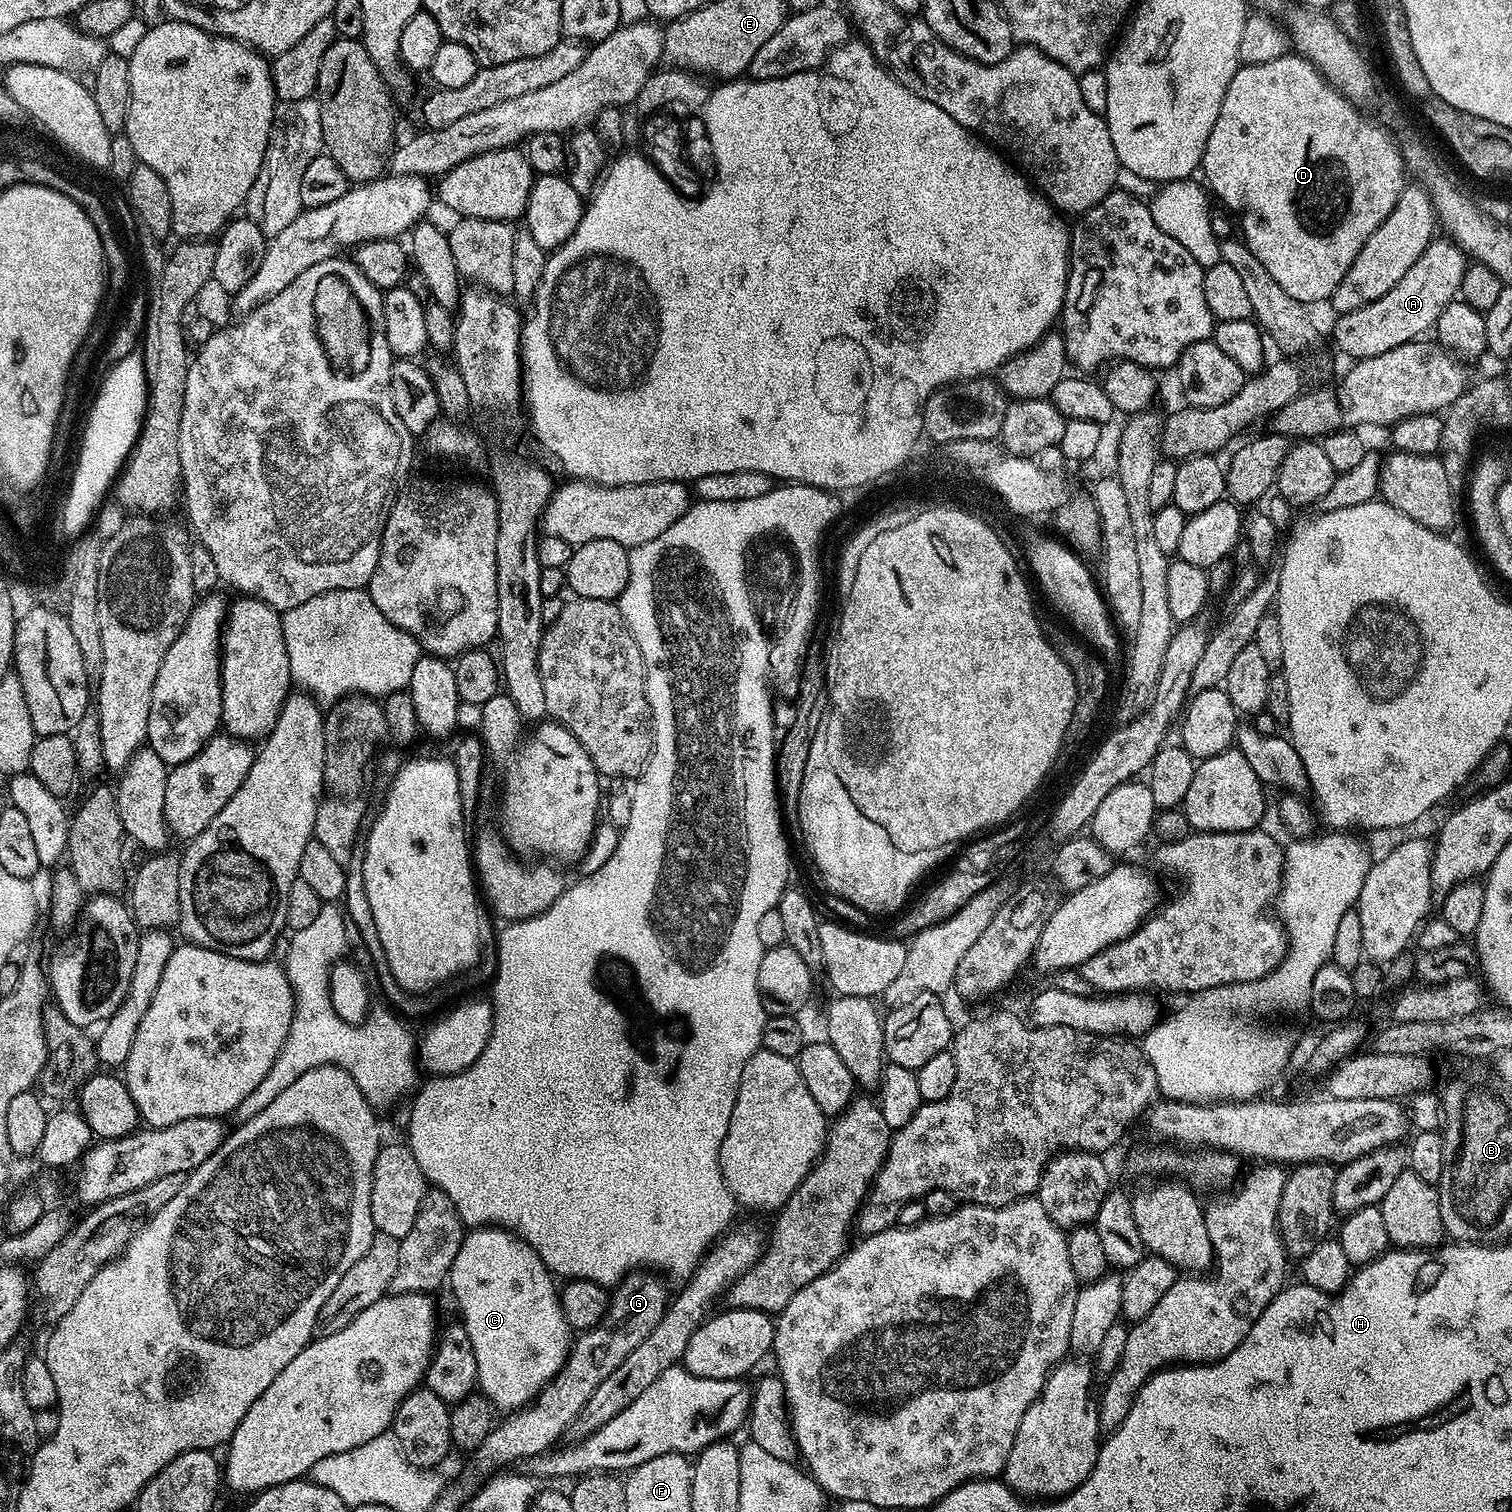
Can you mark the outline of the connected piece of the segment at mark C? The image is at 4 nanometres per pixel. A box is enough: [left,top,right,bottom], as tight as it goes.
[447,1226,574,1414]

